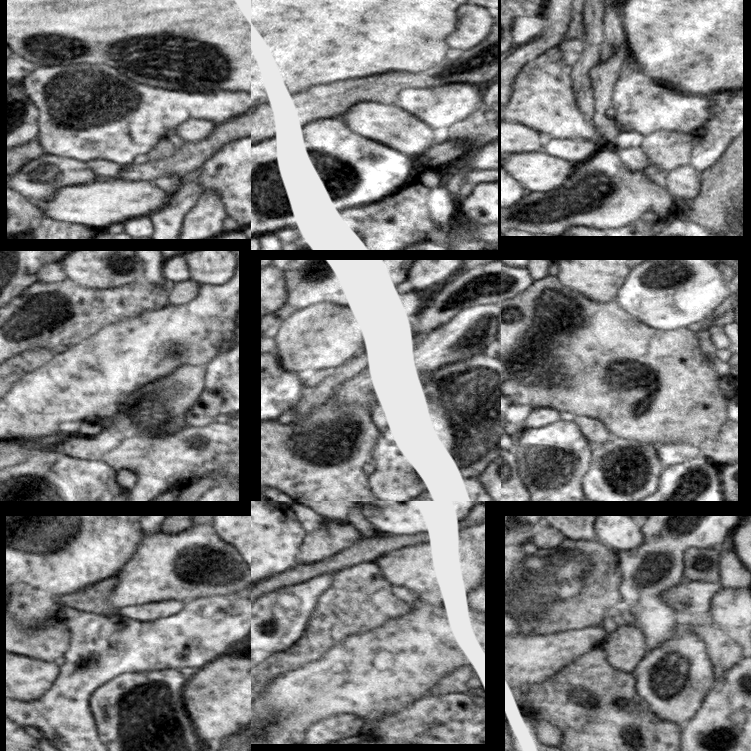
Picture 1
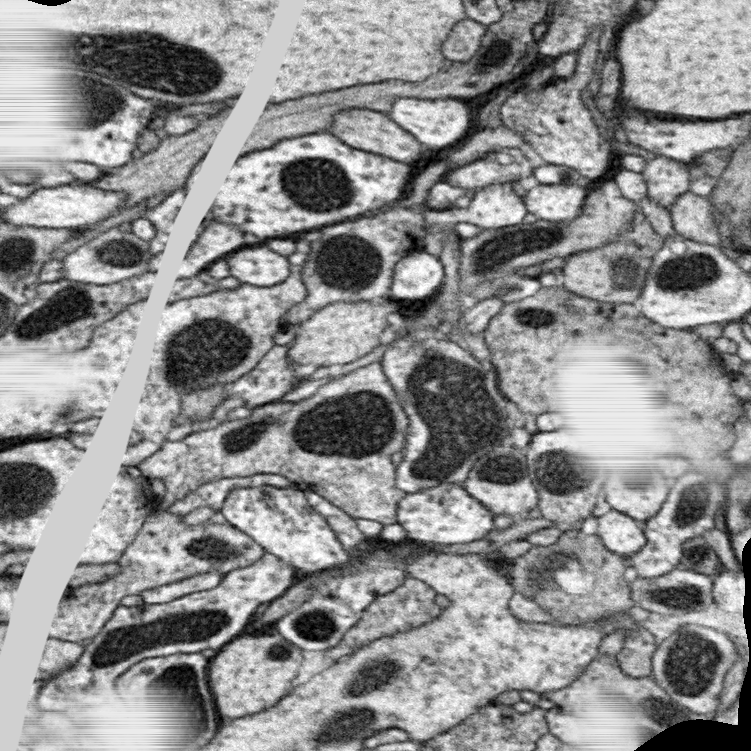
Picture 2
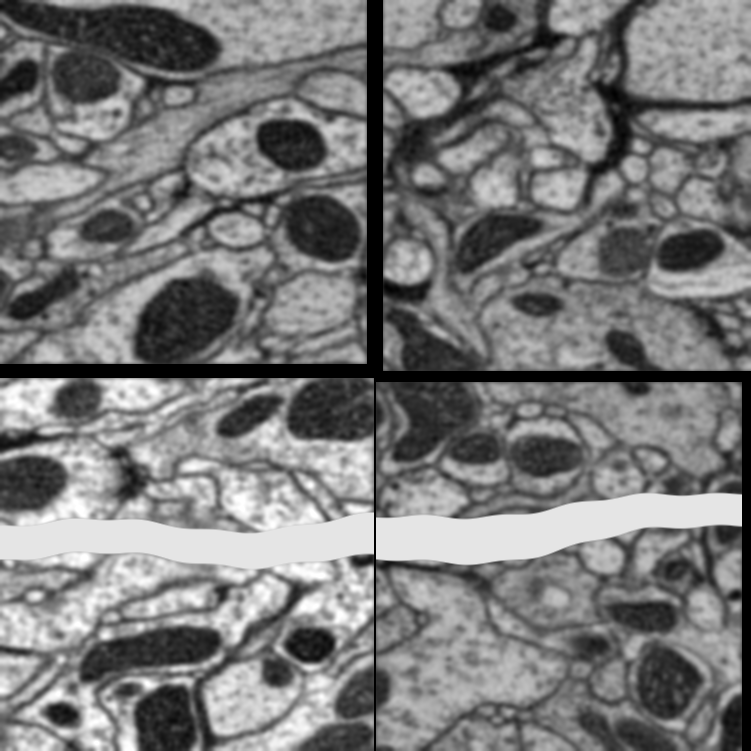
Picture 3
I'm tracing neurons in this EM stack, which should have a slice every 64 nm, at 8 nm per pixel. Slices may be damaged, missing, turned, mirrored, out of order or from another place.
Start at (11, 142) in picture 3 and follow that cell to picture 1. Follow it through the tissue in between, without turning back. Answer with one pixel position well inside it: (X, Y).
(38, 179)

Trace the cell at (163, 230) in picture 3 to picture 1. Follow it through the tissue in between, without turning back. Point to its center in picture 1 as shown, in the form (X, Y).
(206, 219)

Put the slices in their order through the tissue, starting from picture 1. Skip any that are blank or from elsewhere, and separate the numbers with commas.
1, 2, 3

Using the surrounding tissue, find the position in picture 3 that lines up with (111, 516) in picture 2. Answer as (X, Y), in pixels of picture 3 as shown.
(90, 496)

